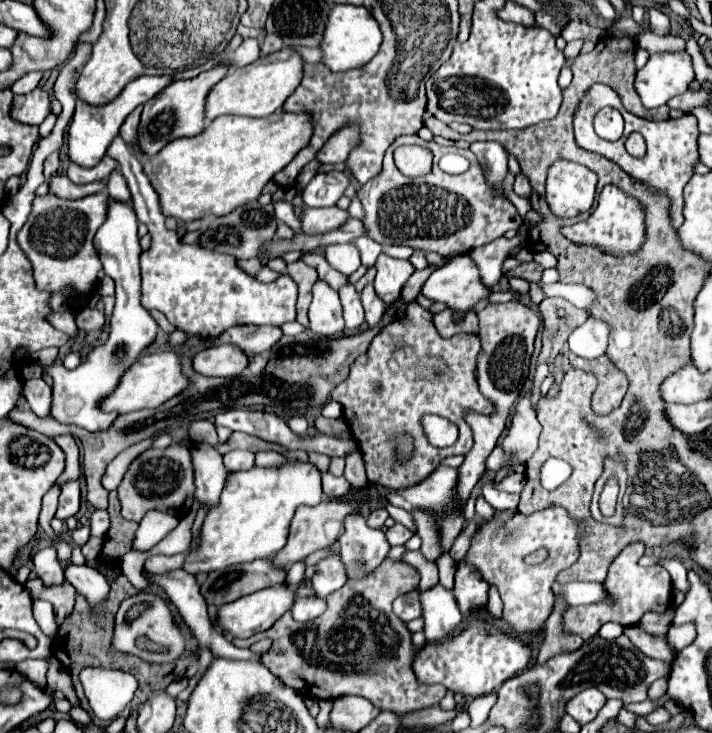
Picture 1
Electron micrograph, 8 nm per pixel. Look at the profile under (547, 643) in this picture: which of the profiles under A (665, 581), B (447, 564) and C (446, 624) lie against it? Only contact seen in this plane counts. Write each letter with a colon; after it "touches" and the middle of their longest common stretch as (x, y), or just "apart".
A: touches (564, 631)
B: apart
C: apart

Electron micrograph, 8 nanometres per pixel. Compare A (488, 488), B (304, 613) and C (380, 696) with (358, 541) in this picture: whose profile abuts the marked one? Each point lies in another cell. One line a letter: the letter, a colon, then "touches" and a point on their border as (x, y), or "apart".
A: apart
B: apart
C: touches (367, 574)

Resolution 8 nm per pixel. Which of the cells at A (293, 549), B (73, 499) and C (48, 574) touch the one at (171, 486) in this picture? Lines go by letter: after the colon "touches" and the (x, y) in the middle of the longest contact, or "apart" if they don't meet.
A: apart
B: apart
C: apart

